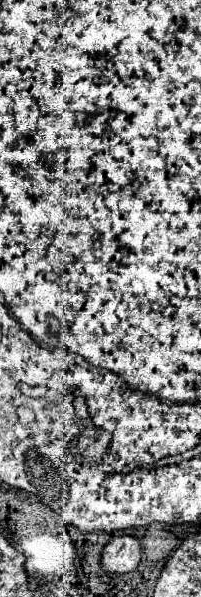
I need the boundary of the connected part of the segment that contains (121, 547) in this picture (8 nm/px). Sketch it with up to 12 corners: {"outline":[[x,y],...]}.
{"outline":[[117,536],[103,548],[107,572],[129,573],[141,562],[135,536]]}

